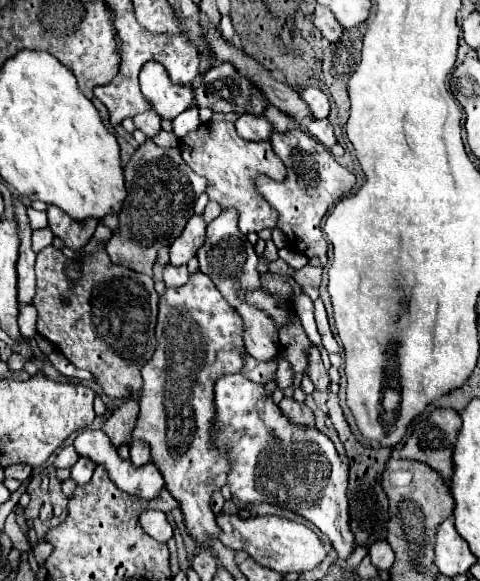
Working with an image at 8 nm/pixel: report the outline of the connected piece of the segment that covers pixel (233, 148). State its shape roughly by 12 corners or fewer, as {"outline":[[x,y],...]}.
{"outline":[[209,122],[181,142],[207,178],[207,196],[235,208],[243,234],[273,228],[277,212],[255,178],[285,178],[269,142]]}

